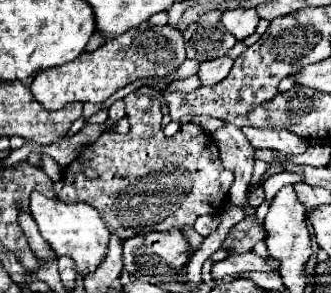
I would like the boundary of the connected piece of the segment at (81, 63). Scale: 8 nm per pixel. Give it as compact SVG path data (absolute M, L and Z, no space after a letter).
M139 25L115 39L105 41L99 49L91 53L81 53L73 63L41 71L33 79L29 89L33 97L45 109L51 111L71 101L103 103L117 89L133 83L135 79L163 77L173 69L177 69L183 61L185 61L185 45L183 45L183 35L179 31L175 31L169 25L155 25L155 27Z

